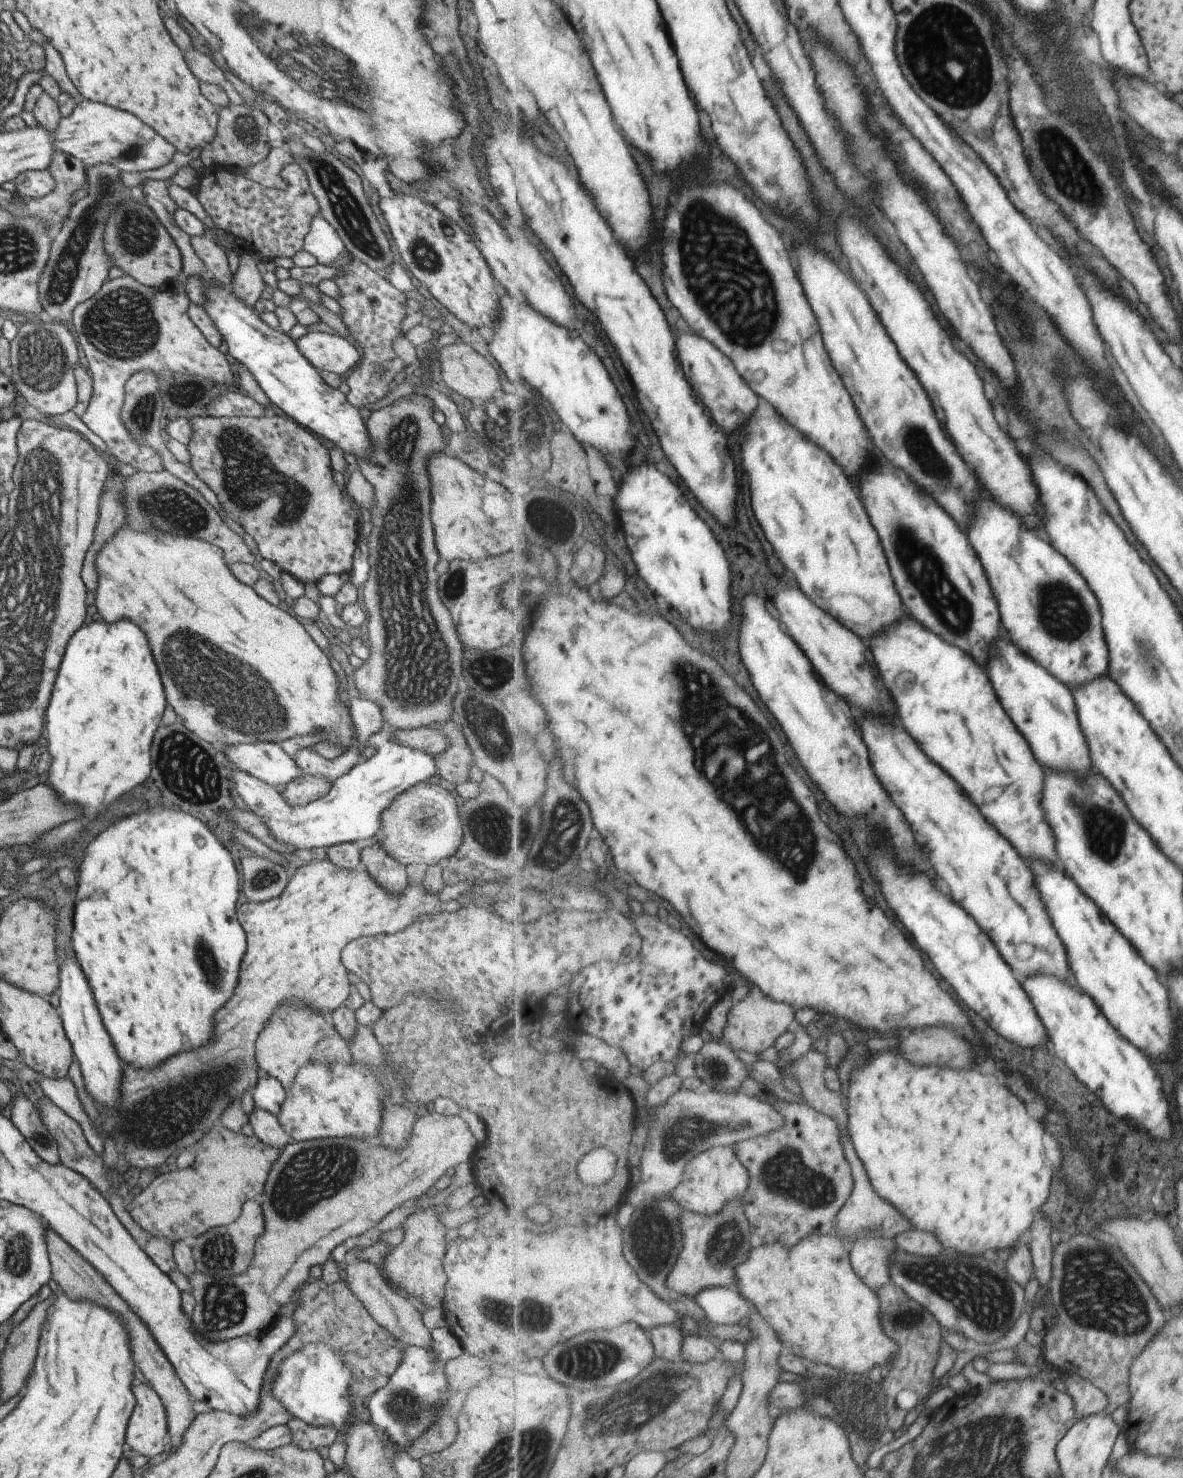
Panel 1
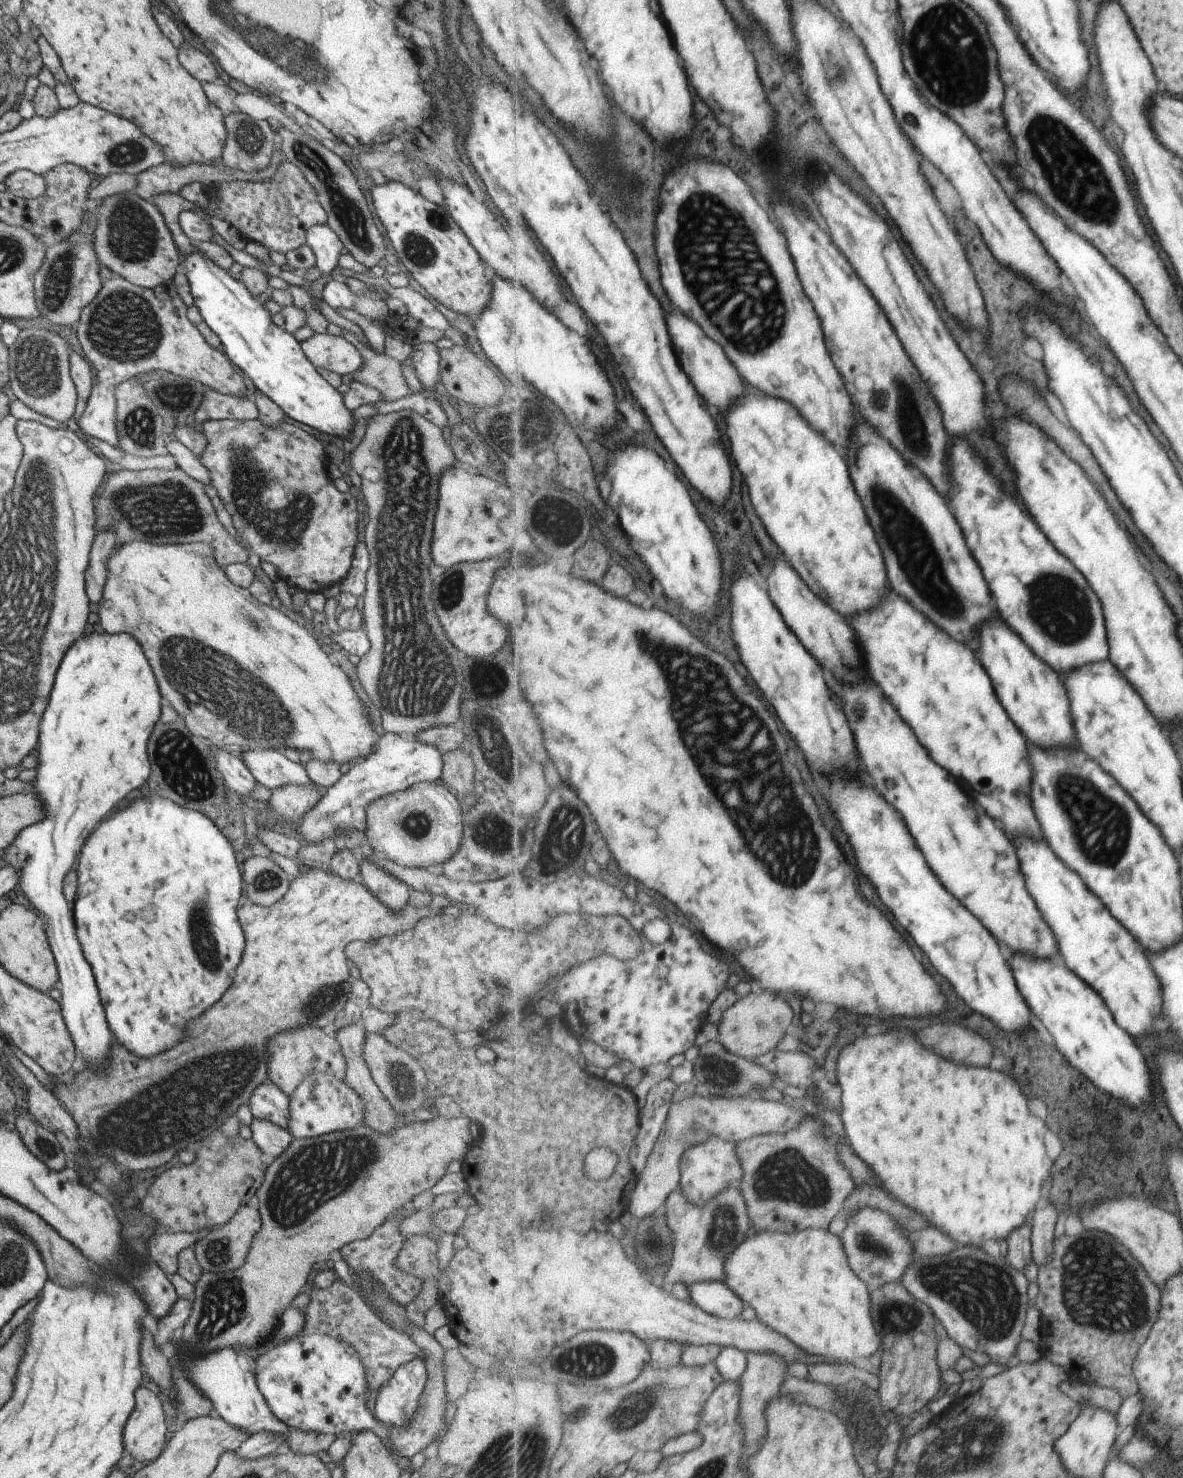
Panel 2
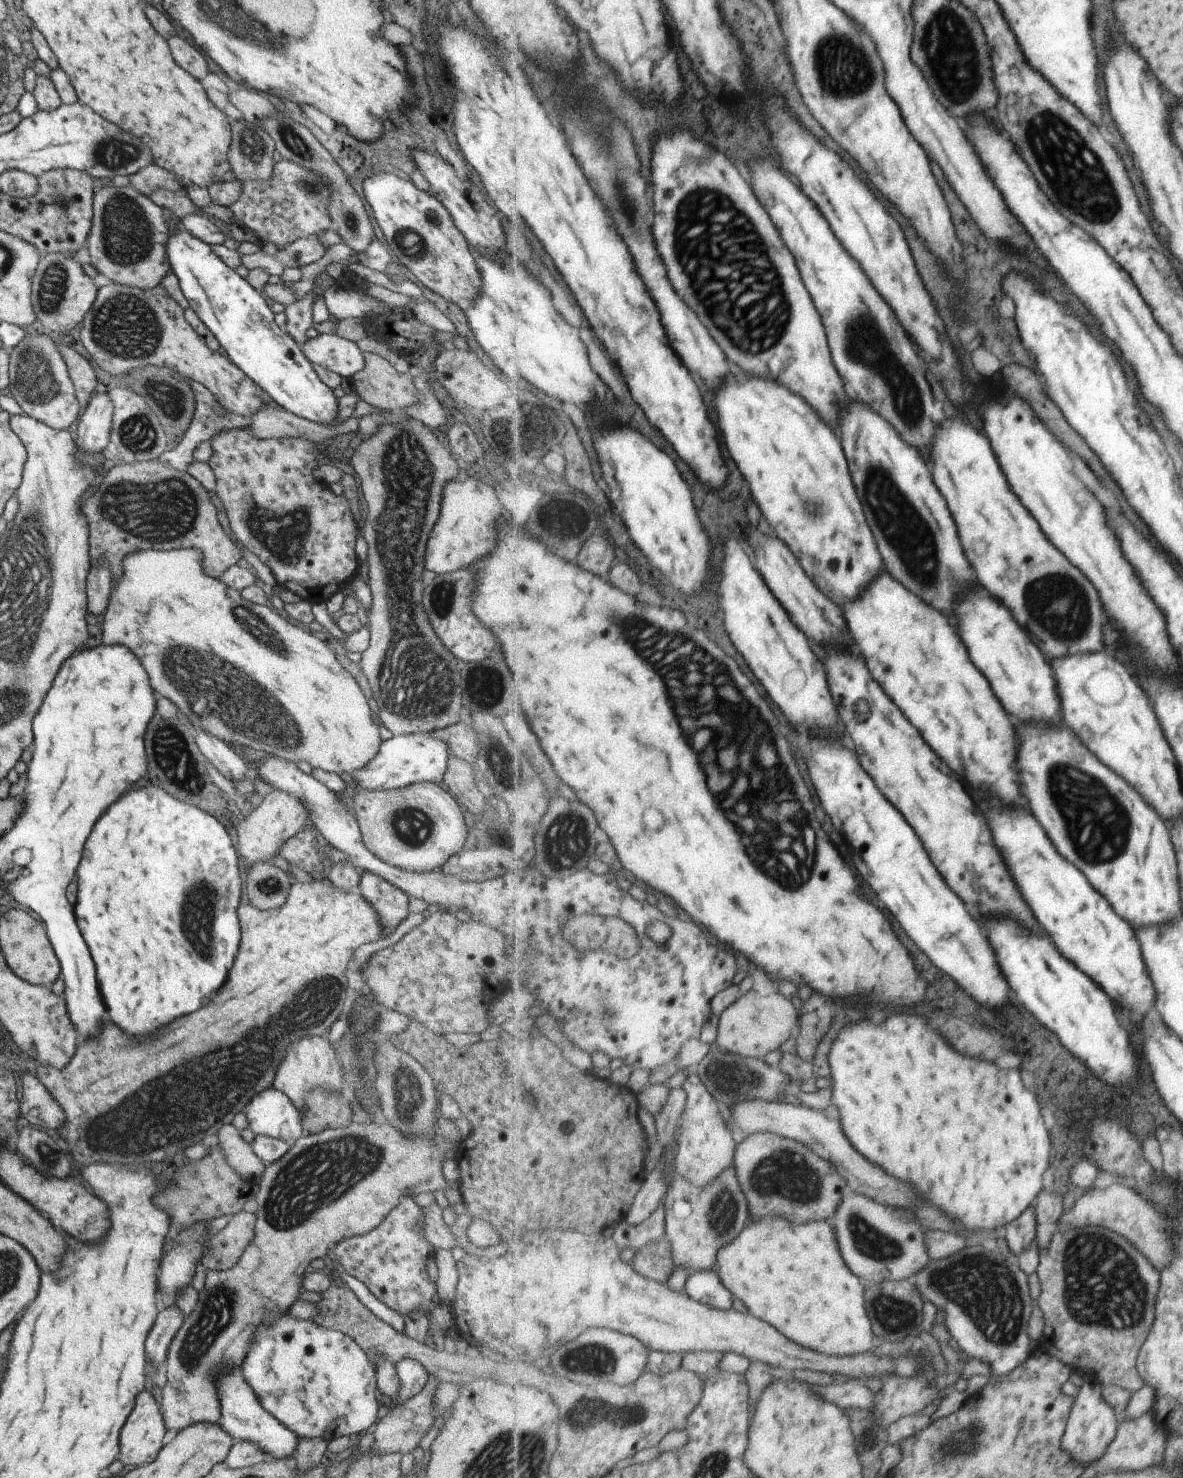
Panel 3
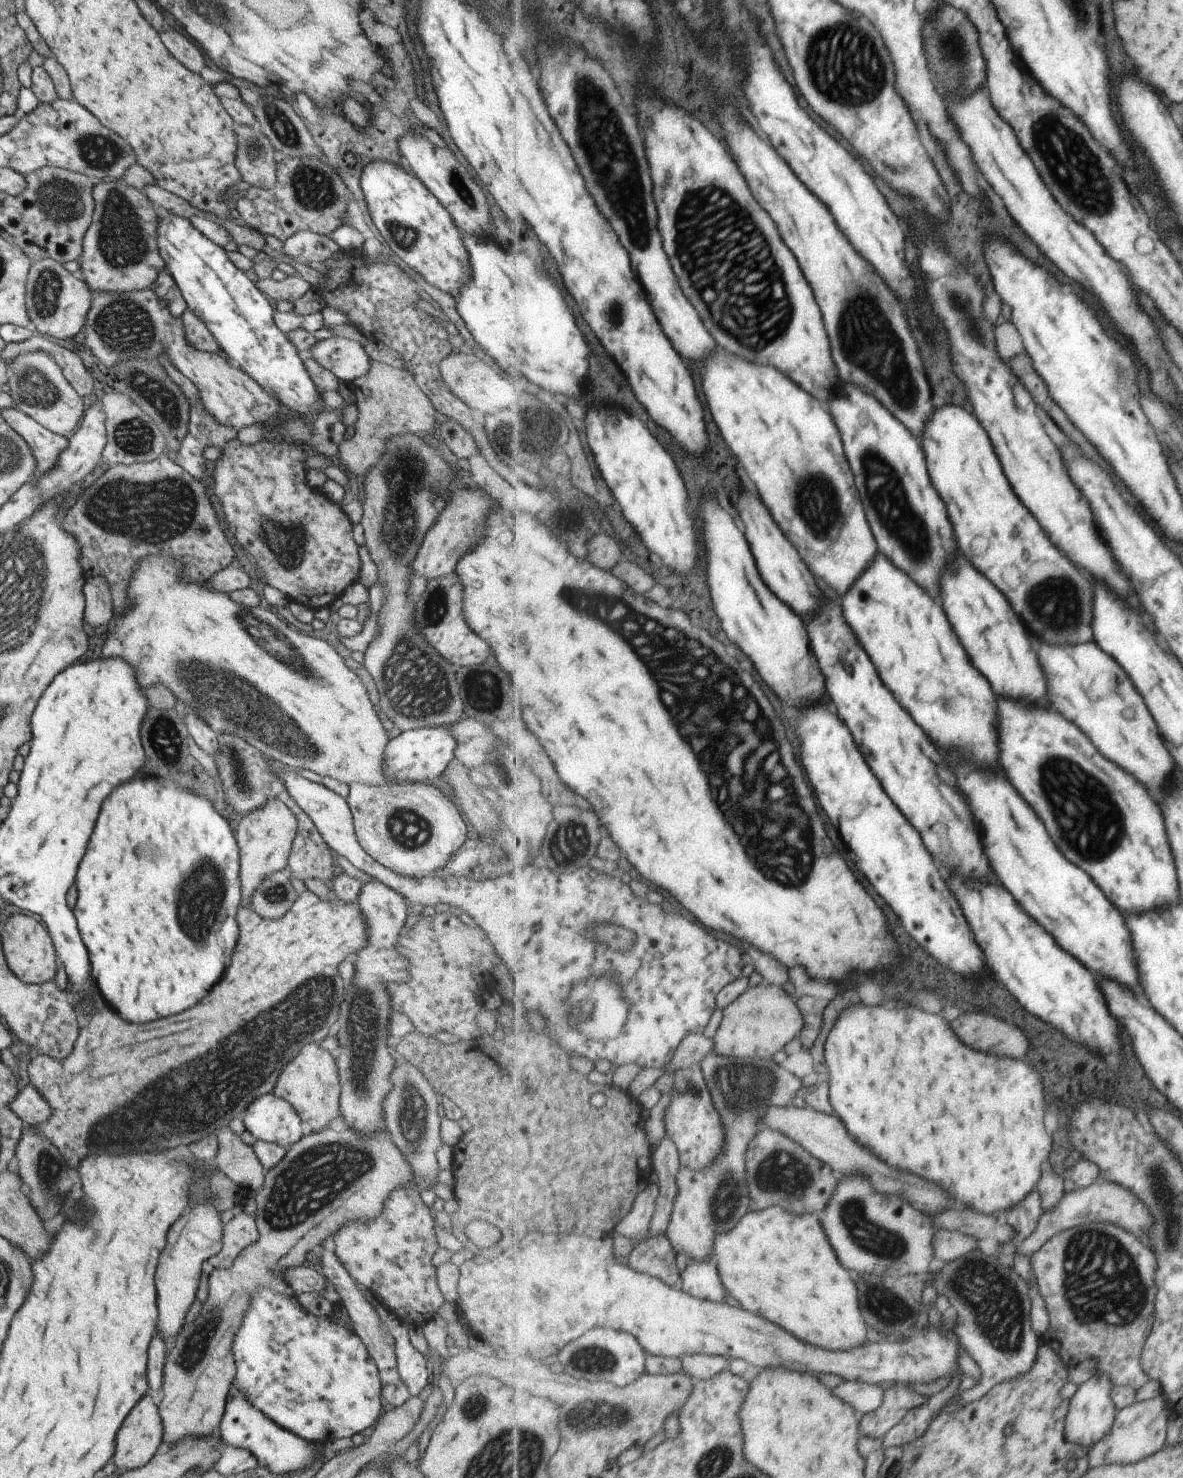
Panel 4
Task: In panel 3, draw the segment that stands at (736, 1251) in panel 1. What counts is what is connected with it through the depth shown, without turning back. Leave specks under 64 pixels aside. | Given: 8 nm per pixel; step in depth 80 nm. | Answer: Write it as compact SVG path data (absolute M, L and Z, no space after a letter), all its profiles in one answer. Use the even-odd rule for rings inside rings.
M735 1163L703 1188L677 1176L672 1191L664 1200L664 1212L665 1237L672 1244L675 1265L687 1268L690 1273L711 1268L717 1271L719 1250L731 1244L752 1220L750 1203L739 1182Z

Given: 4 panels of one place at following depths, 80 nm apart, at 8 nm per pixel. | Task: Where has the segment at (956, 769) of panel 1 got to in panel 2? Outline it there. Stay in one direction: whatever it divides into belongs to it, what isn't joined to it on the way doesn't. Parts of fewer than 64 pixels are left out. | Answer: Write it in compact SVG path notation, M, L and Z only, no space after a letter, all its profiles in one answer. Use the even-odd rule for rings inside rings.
M893 594L877 610L855 616L853 626L865 648L871 676L879 686L883 686L883 692L891 698L891 702L895 702L903 720L915 730L915 734L919 734L919 742L931 750L931 758L951 770L955 778L961 778L965 786L975 790L975 800L987 810L987 814L991 814L991 818L1003 822L1003 830L1007 830L1007 834L1045 838L1031 804L1033 768L1027 740L1001 706L993 682L977 660L977 654L969 646L959 644L939 630L907 600Z

